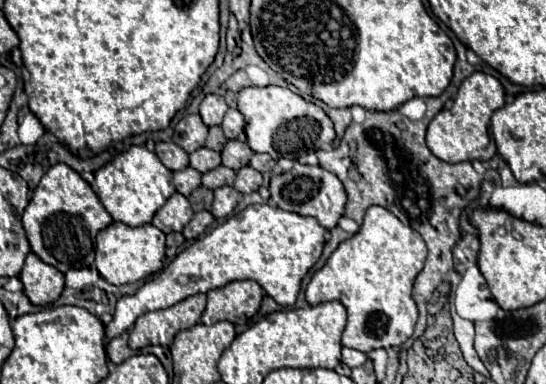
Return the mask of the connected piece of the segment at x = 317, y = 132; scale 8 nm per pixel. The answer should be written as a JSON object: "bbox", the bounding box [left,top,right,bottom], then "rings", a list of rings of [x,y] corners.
{"bbox":[238,87,336,159],"rings":[[[244,87],[238,93],[238,111],[246,117],[248,147],[256,153],[268,153],[272,159],[288,157],[288,153],[318,151],[332,145],[336,133],[330,117],[314,103],[304,101],[298,93],[288,87]]]}

